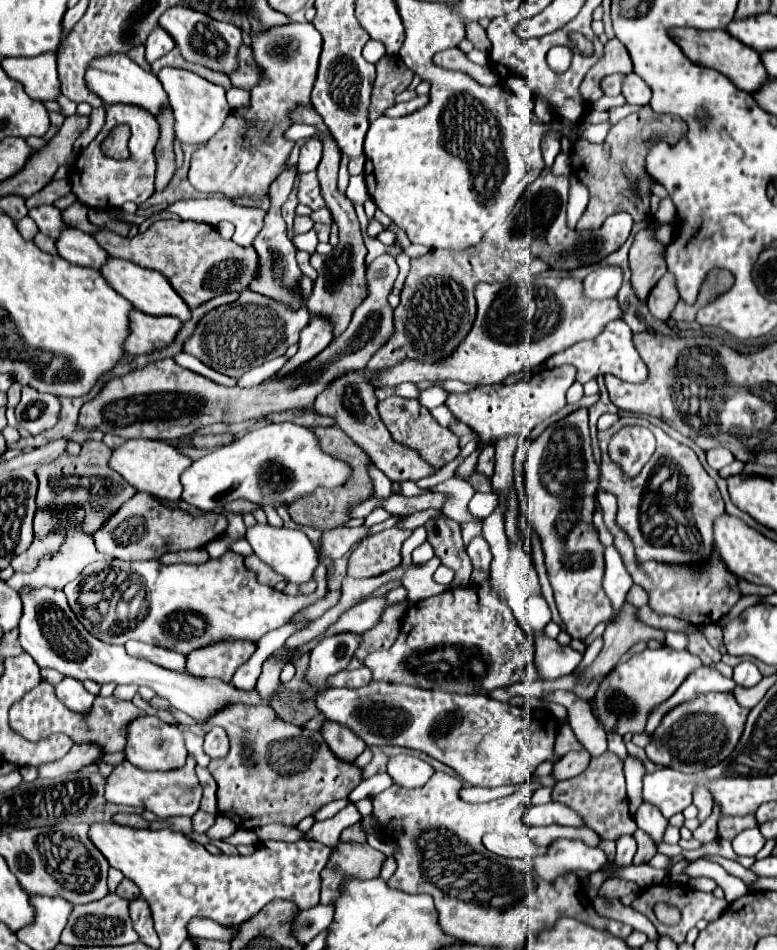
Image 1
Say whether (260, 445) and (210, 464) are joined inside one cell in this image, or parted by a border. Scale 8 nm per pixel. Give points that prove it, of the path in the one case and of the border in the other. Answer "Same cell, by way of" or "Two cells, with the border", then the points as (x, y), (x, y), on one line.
Same cell, by way of (236, 460)

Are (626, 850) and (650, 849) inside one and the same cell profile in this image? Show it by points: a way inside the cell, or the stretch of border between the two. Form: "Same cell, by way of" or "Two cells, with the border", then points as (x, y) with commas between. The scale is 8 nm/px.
Two cells, with the border (633, 863), (634, 856), (637, 852), (637, 842), (634, 838), (634, 835)

